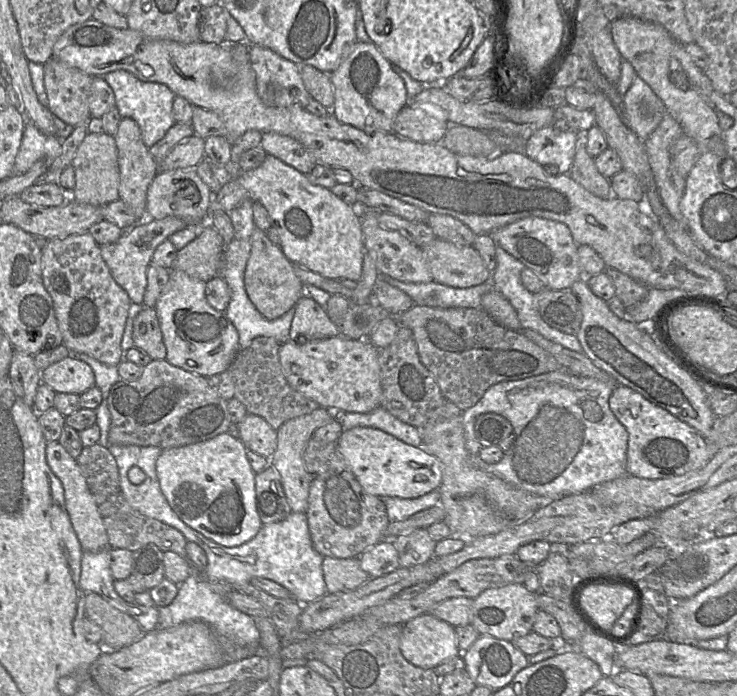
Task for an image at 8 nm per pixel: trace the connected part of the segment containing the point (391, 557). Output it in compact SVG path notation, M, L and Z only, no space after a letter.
M384 539L359 556L360 566L370 578L378 578L397 570L398 551L393 540Z

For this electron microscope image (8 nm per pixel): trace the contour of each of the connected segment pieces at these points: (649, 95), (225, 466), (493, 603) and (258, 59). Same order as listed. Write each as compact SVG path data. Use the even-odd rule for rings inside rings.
M639 76L634 78L623 97L622 121L640 140L645 141L667 114L666 107Z
M221 433L206 441L163 449L156 461L161 491L177 516L206 538L226 547L250 541L263 525L256 507L256 474L247 459L247 451L239 438Z
M508 584L487 589L473 599L471 625L480 634L513 642L533 631L536 614L539 611L536 594L523 584Z
M250 45L249 54L255 72L257 94L265 105L271 107L300 105L305 108L309 104L312 96L305 88L298 65L259 45Z

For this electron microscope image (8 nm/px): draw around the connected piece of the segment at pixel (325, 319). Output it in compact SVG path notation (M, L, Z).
M302 296L299 299L295 305L289 340L304 344L310 339L335 337L338 334L337 326L323 306L310 296Z

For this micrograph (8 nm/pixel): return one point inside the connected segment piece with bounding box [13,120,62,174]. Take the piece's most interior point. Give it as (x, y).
(35, 145)

